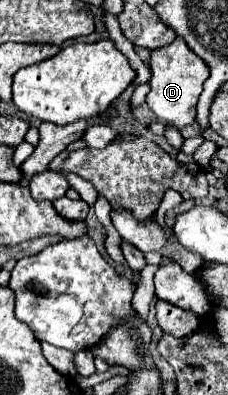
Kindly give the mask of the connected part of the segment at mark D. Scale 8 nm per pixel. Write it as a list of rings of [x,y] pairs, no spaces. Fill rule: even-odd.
[[[176,38],[170,46],[152,52],[152,82],[146,96],[148,108],[168,126],[182,130],[196,122],[196,102],[202,92],[202,84],[208,78],[208,66],[198,58],[182,38]]]

